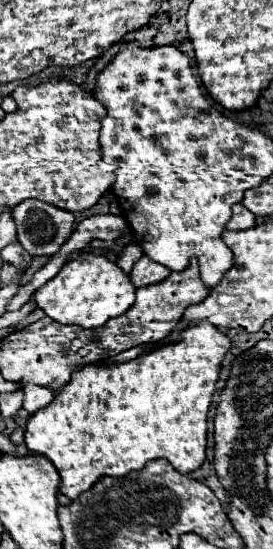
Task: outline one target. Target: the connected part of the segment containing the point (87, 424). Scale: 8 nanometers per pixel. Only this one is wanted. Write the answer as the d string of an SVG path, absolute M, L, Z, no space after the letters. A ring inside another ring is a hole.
M197 322L197 324L191 324L191 328L185 328L181 332L181 342L177 344L165 344L165 346L159 346L159 348L151 348L149 352L141 354L139 358L131 360L131 362L125 362L125 364L111 364L111 366L95 366L95 364L89 364L77 372L73 372L73 378L69 384L65 384L53 398L53 402L41 410L37 410L35 414L29 416L27 420L27 430L25 430L25 444L31 452L35 454L43 454L45 458L49 458L53 462L53 466L57 468L59 476L61 476L61 492L75 500L79 498L81 492L89 490L97 480L101 480L103 476L125 476L133 470L139 470L143 468L147 462L151 460L157 460L157 458L165 458L167 462L173 464L173 468L181 474L191 474L195 472L197 468L201 468L201 464L205 462L205 450L207 450L207 412L211 408L211 400L213 400L213 394L215 394L215 382L219 380L219 372L221 372L221 362L225 358L225 354L229 352L231 348L231 340L221 334L215 326L211 324L205 324L205 322Z

